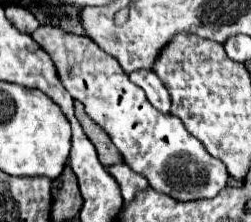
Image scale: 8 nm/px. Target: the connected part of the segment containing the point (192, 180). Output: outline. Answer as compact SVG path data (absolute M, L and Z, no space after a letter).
M40 26L32 38L50 54L64 88L74 100L82 102L86 114L106 130L120 150L124 162L142 174L150 188L168 194L174 200L214 198L228 184L228 172L218 158L210 158L208 150L194 138L180 118L158 112L146 98L144 90L130 82L118 60L98 48L86 36L64 32L56 26Z

